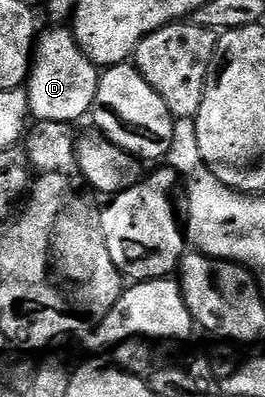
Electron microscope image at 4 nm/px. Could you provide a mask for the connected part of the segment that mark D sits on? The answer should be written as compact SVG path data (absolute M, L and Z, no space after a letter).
M52 28L56 29L49 33L41 32L34 46L34 56L26 82L28 107L36 121L76 123L79 117L87 118L95 106L101 70L96 61L84 52L71 28Z

